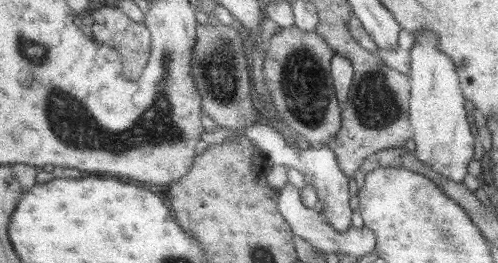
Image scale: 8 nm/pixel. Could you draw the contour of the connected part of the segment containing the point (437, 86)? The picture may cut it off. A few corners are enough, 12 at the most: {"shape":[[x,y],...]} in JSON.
{"shape":[[411,49],[415,157],[457,184],[479,157],[453,61]]}

